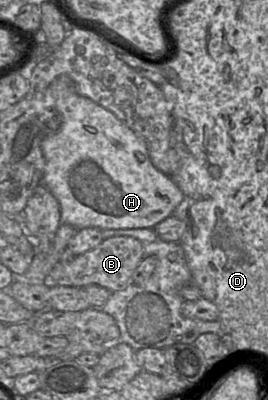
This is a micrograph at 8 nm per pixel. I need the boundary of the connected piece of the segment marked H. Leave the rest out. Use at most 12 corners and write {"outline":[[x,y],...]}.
{"outline":[[49,86],[42,183],[75,229],[154,228],[184,194],[142,136]]}

